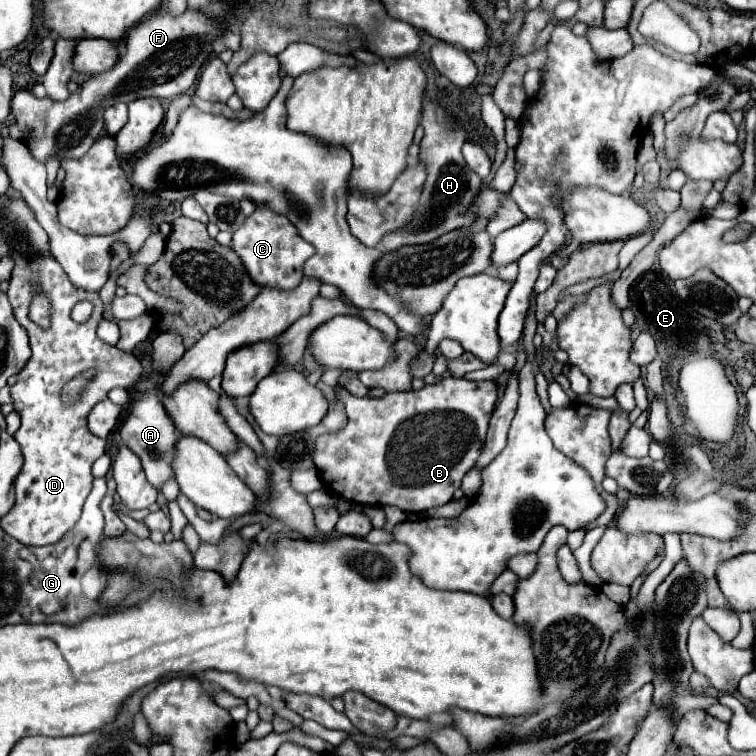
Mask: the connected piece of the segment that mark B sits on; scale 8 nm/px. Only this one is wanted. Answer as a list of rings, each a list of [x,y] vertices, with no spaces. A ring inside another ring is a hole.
[[[445,378],[439,384],[433,386],[425,386],[421,390],[409,390],[409,392],[389,392],[383,398],[357,398],[351,392],[347,392],[345,388],[339,390],[339,398],[345,402],[345,410],[349,416],[349,422],[343,430],[335,432],[335,434],[323,434],[315,440],[315,452],[313,452],[313,462],[323,478],[323,482],[339,496],[343,496],[349,502],[355,504],[363,504],[363,506],[397,506],[403,512],[427,512],[429,508],[435,506],[443,506],[453,498],[453,492],[461,486],[461,480],[465,476],[465,472],[469,472],[475,466],[475,460],[481,454],[483,442],[485,442],[485,408],[487,408],[487,428],[489,428],[489,420],[491,420],[491,412],[495,408],[497,402],[497,386],[493,382],[473,382],[473,380],[465,380],[465,378]]]

